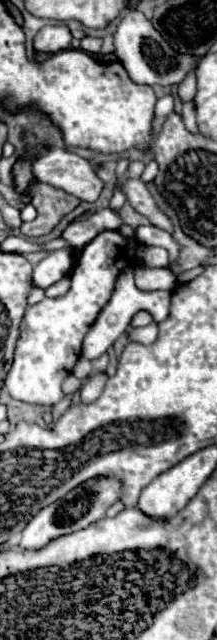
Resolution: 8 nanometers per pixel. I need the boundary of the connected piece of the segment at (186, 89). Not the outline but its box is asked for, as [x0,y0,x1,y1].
[178,73,196,103]

